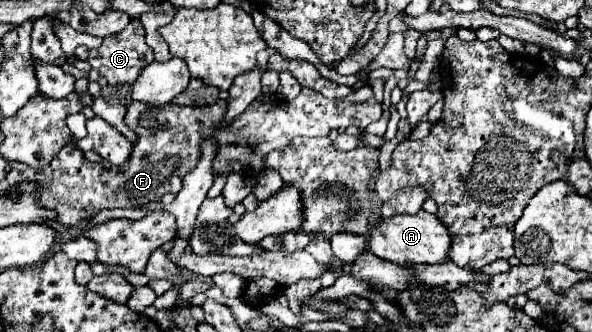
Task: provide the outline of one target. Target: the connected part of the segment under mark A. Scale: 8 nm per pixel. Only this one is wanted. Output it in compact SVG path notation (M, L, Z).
M418 210L416 214L398 214L390 218L378 218L378 224L370 230L368 248L386 258L390 262L410 262L410 264L438 264L448 256L450 234L446 234L446 226L438 224L436 214L426 210Z

